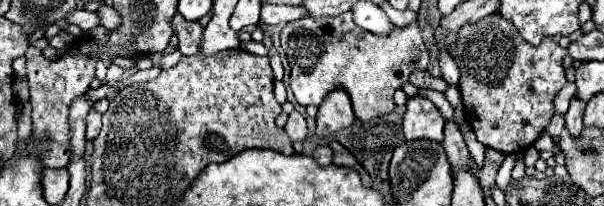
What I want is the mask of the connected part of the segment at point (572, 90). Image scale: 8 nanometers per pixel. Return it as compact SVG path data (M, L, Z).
M567 82L560 92L556 95L554 100L555 112L564 115L570 105L570 101L576 93L575 83Z

